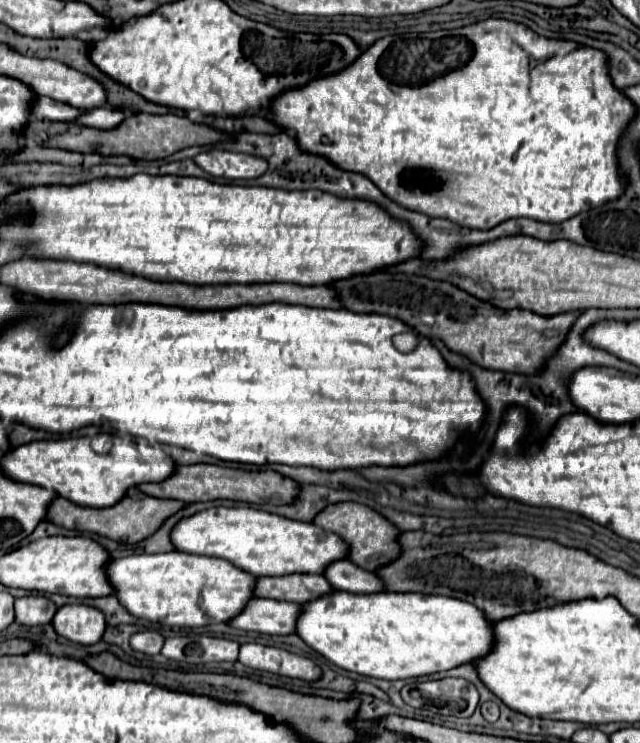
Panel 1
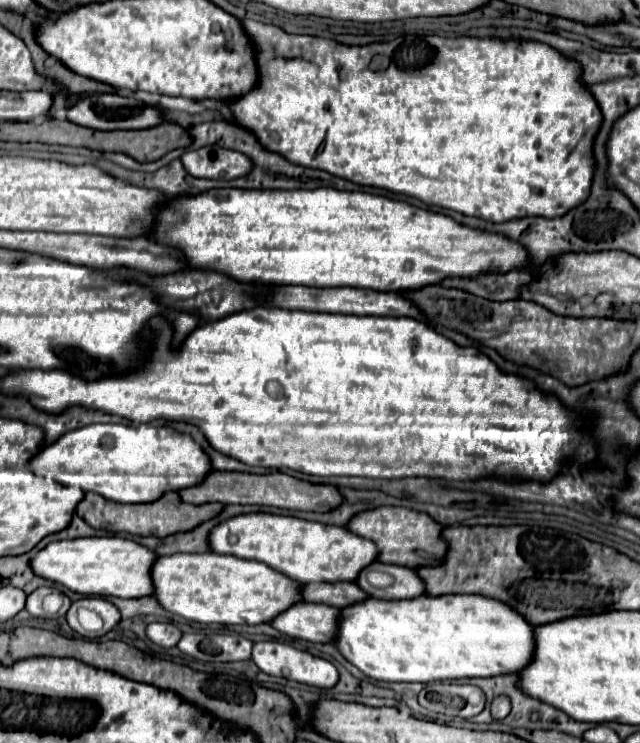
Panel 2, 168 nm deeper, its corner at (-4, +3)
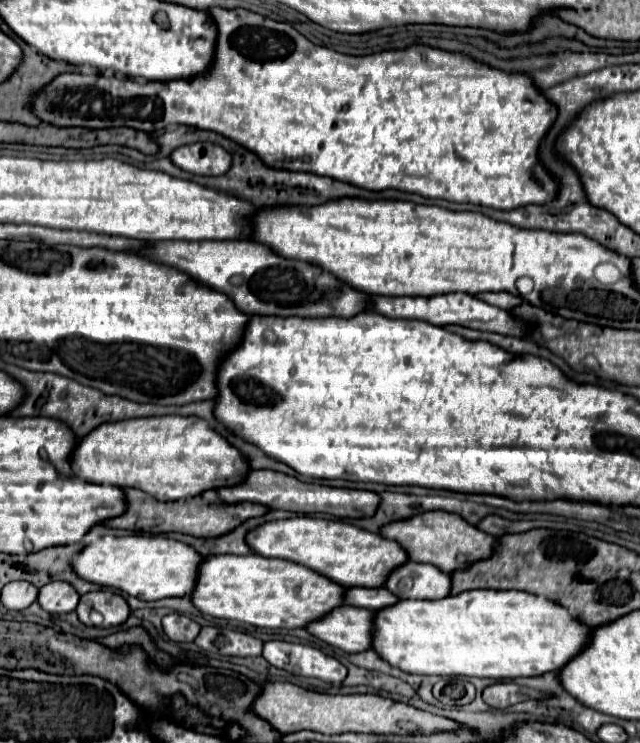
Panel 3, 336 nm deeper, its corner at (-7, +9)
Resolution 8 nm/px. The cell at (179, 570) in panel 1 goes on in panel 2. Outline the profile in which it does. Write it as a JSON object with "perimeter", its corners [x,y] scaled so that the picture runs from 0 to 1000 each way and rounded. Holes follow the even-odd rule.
{"perimeter":[[[272,744],[244,750],[234,763],[241,787],[238,803],[247,814],[272,828],[306,838],[344,841],[403,841],[419,838],[444,817],[469,809],[469,785],[438,774],[406,755],[388,755],[366,747],[341,744]]]}

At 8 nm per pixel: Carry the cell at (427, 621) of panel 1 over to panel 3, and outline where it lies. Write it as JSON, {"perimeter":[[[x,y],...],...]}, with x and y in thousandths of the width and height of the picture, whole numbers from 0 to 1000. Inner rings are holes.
{"perimeter":[[[742,793],[717,801],[702,801],[683,809],[633,806],[614,817],[589,822],[583,873],[614,898],[633,906],[655,908],[723,908],[723,911],[767,911],[767,914],[808,914],[836,911],[873,903],[886,890],[902,884],[923,863],[923,844],[898,836],[892,820],[836,803],[817,795],[767,795]]]}

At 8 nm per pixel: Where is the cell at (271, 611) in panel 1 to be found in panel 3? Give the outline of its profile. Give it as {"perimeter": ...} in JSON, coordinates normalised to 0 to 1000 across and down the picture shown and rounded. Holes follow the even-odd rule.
{"perimeter":[[[536,814],[505,836],[492,836],[480,844],[483,852],[502,863],[530,871],[542,879],[564,879],[580,873],[580,830],[586,822]]]}

